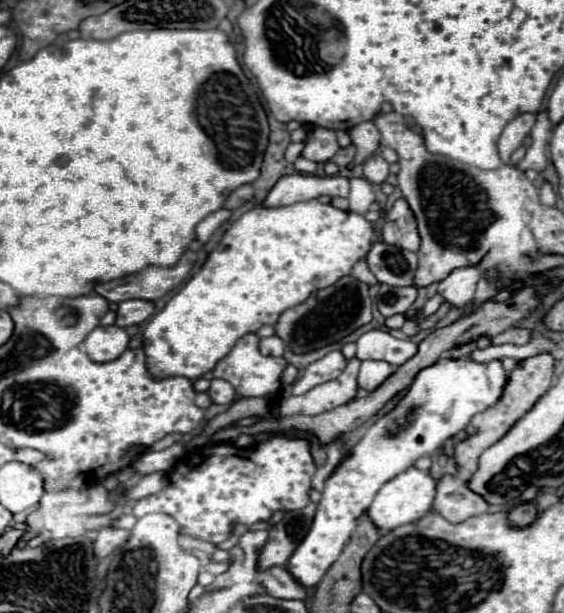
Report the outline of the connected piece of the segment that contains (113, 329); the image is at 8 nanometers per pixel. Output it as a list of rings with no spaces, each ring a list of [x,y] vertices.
[[[100,325],[84,339],[84,351],[92,361],[106,363],[118,359],[128,349],[128,341],[130,337],[122,327]]]

